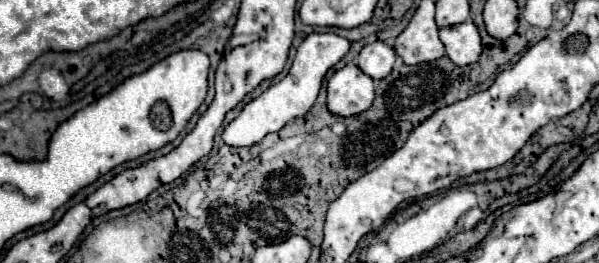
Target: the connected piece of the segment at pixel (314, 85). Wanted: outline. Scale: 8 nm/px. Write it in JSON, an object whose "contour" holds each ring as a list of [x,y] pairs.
{"contour":[[[334,32],[308,34],[304,38],[304,42],[300,44],[300,48],[296,50],[290,72],[278,84],[268,86],[258,98],[250,100],[242,108],[242,112],[224,128],[222,140],[228,146],[254,146],[266,134],[278,132],[290,120],[304,116],[310,110],[310,106],[314,104],[314,100],[318,98],[318,92],[320,92],[320,86],[322,86],[322,80],[324,80],[326,72],[338,60],[342,60],[342,56],[348,52],[348,48],[350,48],[350,42],[346,38],[334,34]]]}

